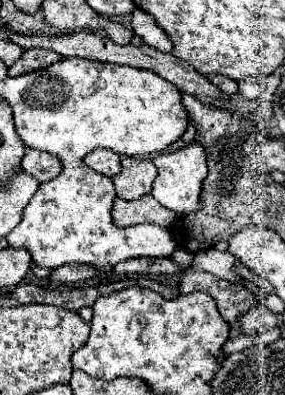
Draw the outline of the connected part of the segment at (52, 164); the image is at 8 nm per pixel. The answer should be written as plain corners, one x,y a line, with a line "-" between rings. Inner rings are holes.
27,149
23,159
21,159
21,167
33,175
39,183
51,181
61,173
61,159
57,159
51,153
45,151
37,151
37,149

